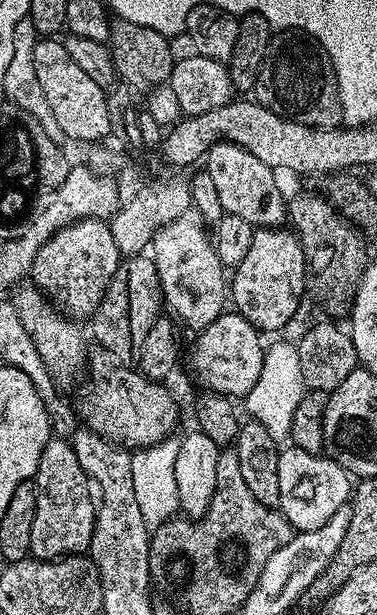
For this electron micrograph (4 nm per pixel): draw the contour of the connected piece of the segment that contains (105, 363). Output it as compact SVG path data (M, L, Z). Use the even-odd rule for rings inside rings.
M97 346L90 351L91 384L84 394L84 424L90 431L122 447L136 450L149 448L168 439L179 418L179 408L172 394L160 381L148 380L138 369L118 364L104 348Z

